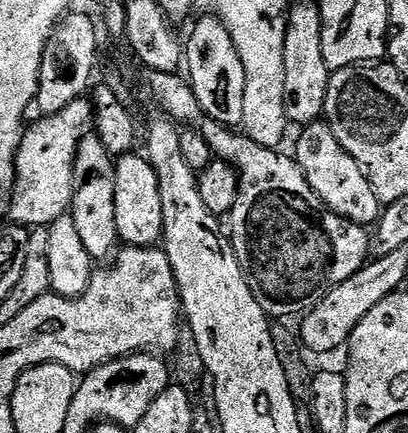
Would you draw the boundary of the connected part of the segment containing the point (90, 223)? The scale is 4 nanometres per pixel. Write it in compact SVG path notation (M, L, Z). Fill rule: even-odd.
M87 135L79 143L75 161L73 163L73 199L70 212L77 232L90 256L99 259L112 254L118 242L117 228L115 227L115 158L103 147L103 143L95 135Z

